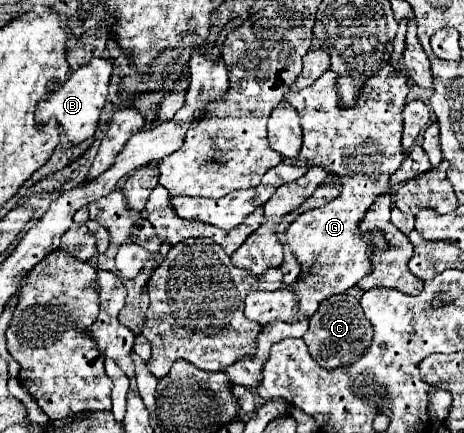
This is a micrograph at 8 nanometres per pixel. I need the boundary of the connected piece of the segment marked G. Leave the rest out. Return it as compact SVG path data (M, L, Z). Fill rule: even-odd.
M383 66L381 74L369 78L361 98L355 104L355 112L351 112L351 110L339 110L339 96L335 92L335 78L337 78L337 74L327 70L309 88L285 94L285 100L291 106L295 106L295 110L299 112L299 118L301 118L303 146L301 146L301 152L297 156L299 162L303 158L309 162L309 166L329 168L333 174L341 176L343 190L341 190L339 198L331 200L329 204L325 204L319 210L309 210L309 212L297 216L287 226L285 240L301 264L301 274L291 288L279 288L275 292L251 292L245 298L245 316L249 320L259 322L261 326L267 326L271 322L301 322L305 318L311 318L325 298L329 298L333 294L347 292L349 286L355 286L363 276L367 276L373 270L371 256L377 250L387 250L387 240L381 232L375 230L375 232L363 234L363 232L359 232L359 226L361 226L361 220L365 218L369 206L377 200L377 196L381 196L385 190L389 190L391 174L405 160L403 146L401 146L401 134L403 134L401 112L403 112L403 100L409 92L409 84L407 84L407 78L403 72L395 74L391 66Z

